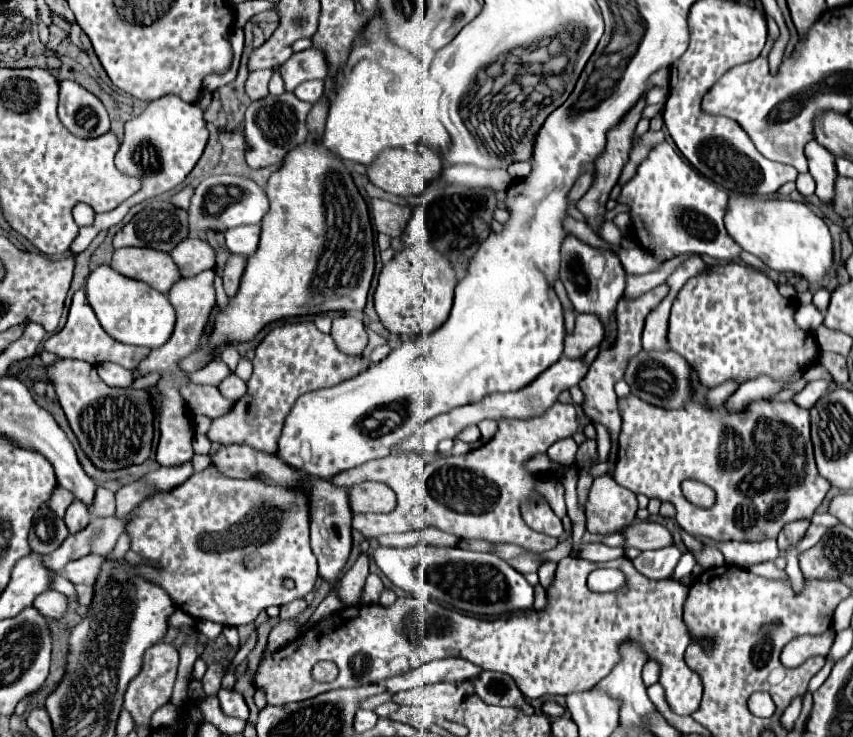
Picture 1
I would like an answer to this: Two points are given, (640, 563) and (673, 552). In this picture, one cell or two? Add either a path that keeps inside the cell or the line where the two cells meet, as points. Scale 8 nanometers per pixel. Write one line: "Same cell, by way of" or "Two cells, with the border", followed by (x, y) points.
Same cell, by way of (661, 574)

